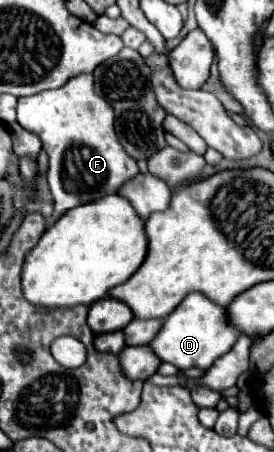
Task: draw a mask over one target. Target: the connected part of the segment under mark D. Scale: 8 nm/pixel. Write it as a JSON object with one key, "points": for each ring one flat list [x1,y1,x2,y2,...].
{"points":[[187,294,183,302,163,320,161,330,149,342,149,348,157,354,161,362,169,362,179,370,201,368,207,370,219,356,223,356,237,340,239,332,227,324,225,308,215,306,211,300,203,298,203,294]]}

